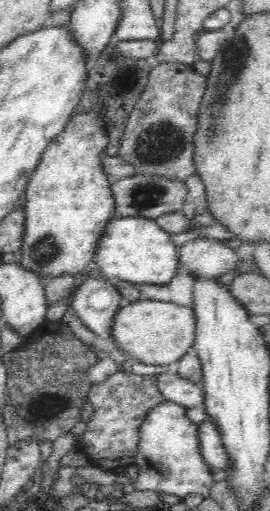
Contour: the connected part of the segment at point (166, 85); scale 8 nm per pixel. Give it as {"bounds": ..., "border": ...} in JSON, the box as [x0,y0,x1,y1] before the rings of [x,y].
{"bounds":[117,63,206,181],"border":[[[184,63],[152,64],[146,89],[136,100],[117,145],[117,156],[129,163],[136,174],[157,175],[172,181],[183,181],[194,174],[193,133],[196,131],[197,109],[205,92],[206,80],[204,75],[198,75],[194,68]]]}

